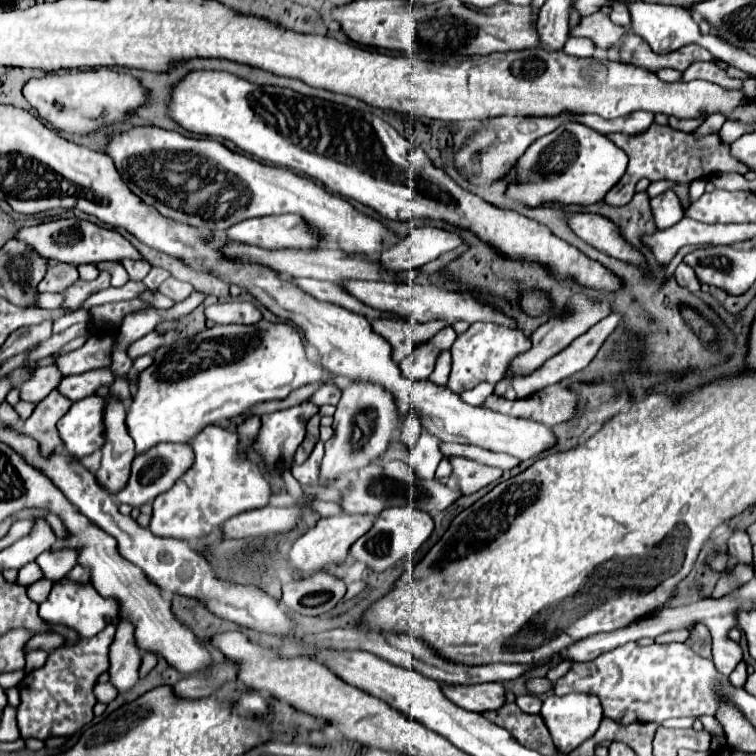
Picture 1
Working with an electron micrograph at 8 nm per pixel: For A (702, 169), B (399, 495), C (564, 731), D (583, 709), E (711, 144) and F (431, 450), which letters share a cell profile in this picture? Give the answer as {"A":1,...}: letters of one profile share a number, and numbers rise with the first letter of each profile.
{"A":1,"B":2,"C":3,"D":3,"E":1,"F":4}

